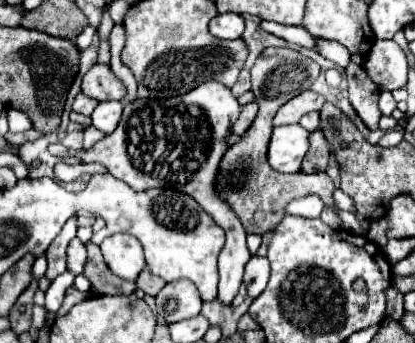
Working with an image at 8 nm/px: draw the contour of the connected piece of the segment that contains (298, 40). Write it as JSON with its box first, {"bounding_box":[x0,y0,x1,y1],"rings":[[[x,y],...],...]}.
{"bounding_box":[261,21,319,53],"rings":[[[261,21],[261,27],[265,31],[269,31],[271,35],[277,35],[289,43],[295,43],[303,49],[311,49],[315,53],[319,53],[319,47],[317,43],[313,43],[313,37],[303,29],[303,27],[289,27],[289,25],[277,25],[273,21]]]}

